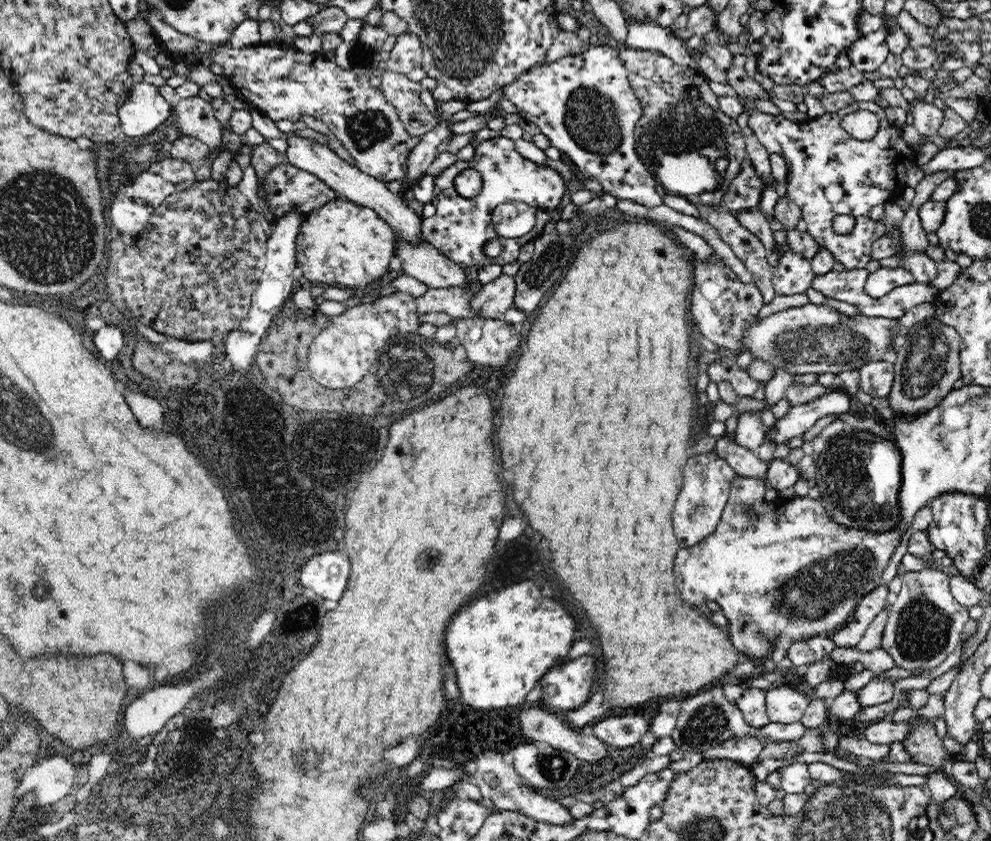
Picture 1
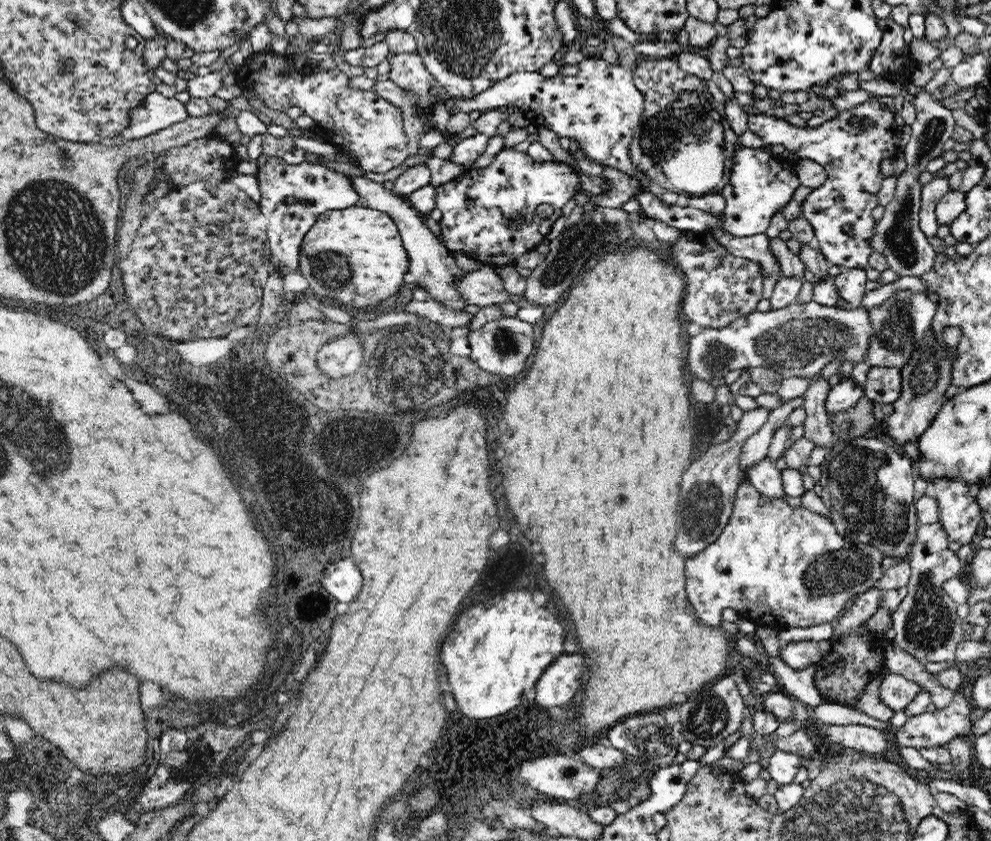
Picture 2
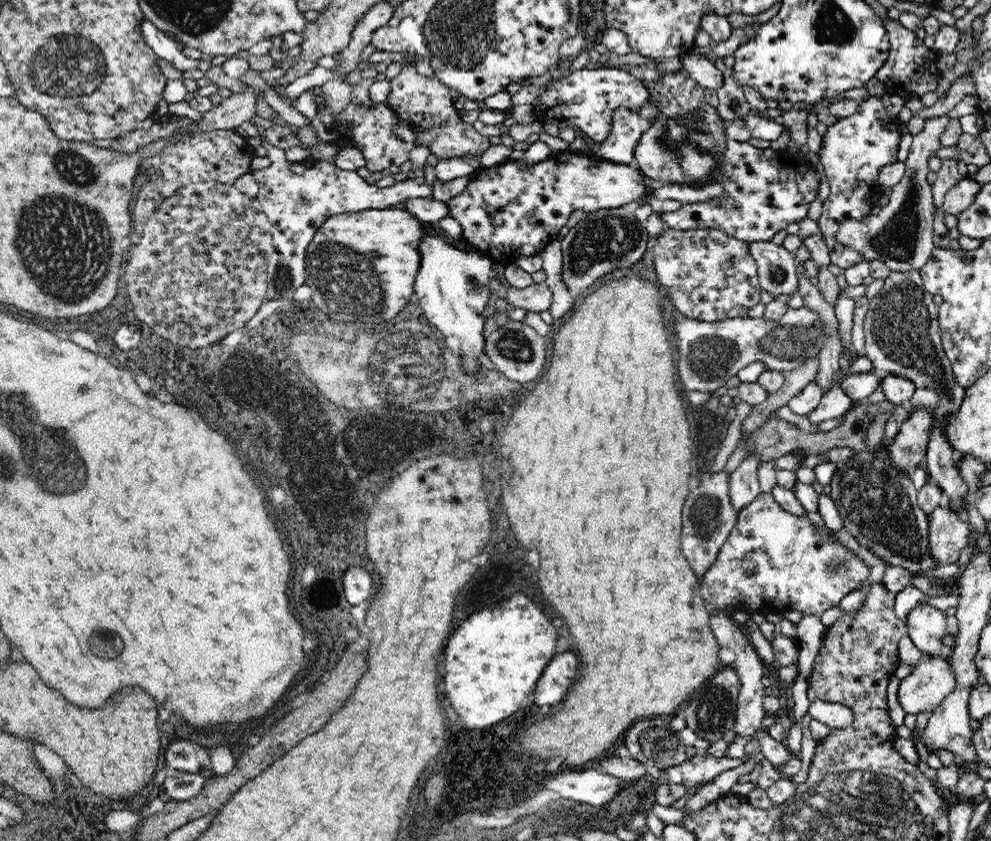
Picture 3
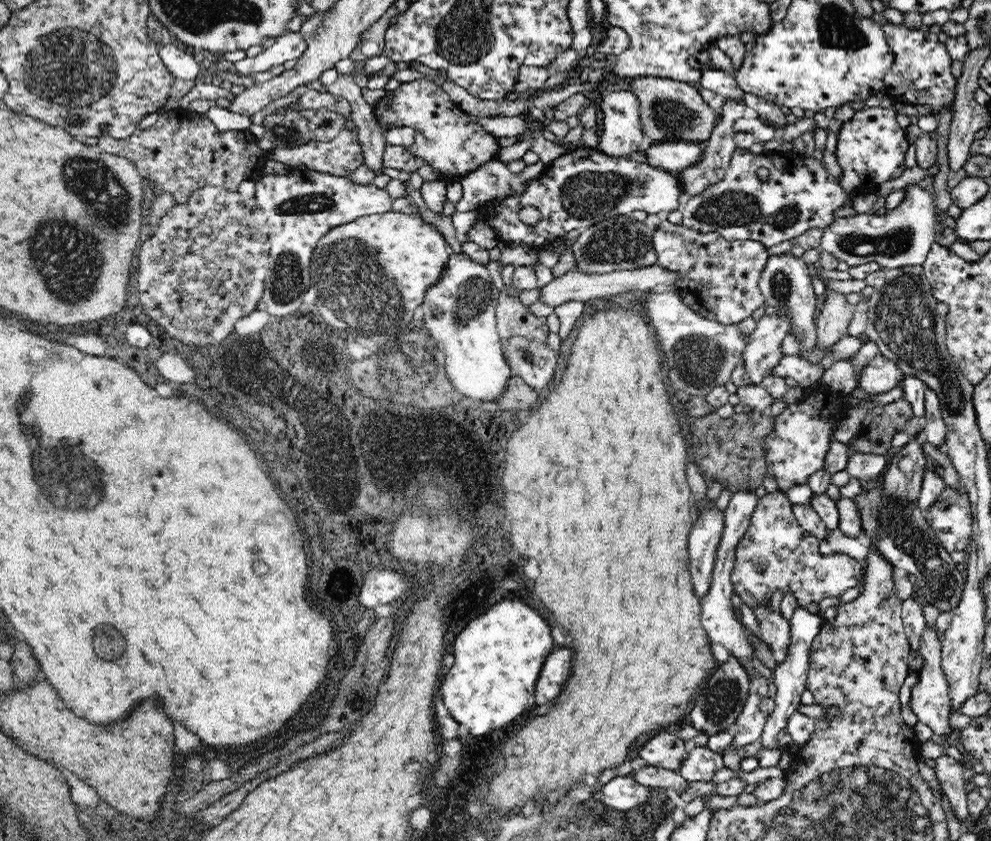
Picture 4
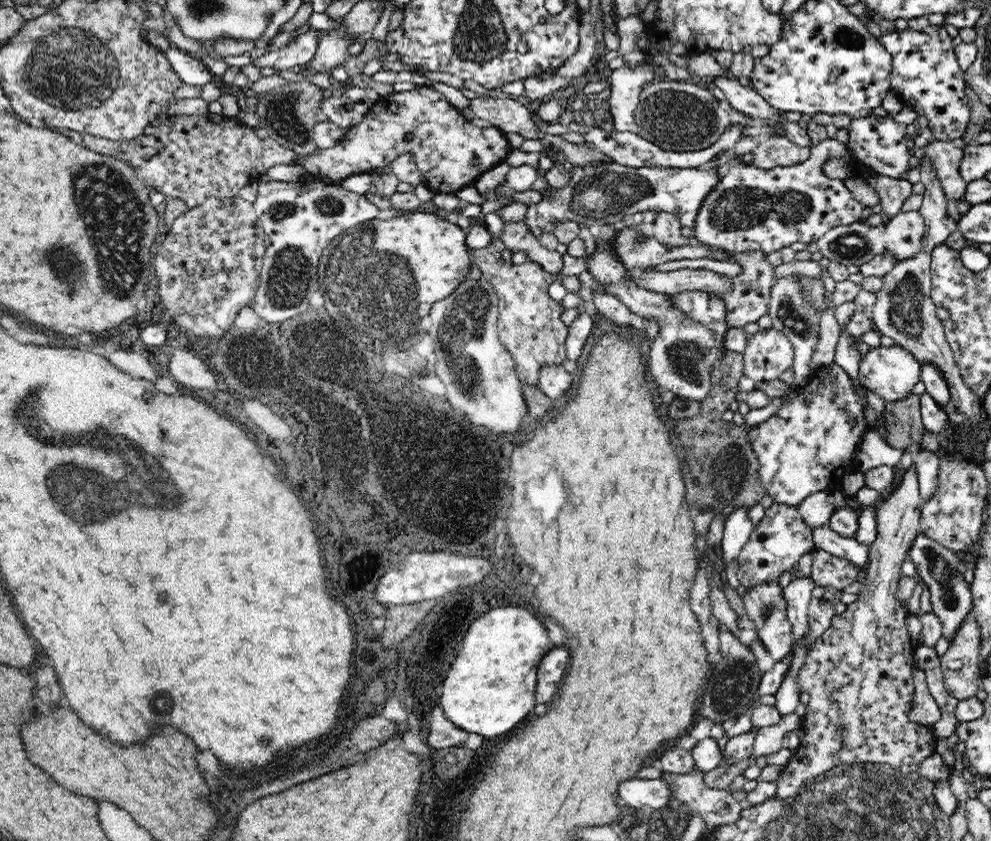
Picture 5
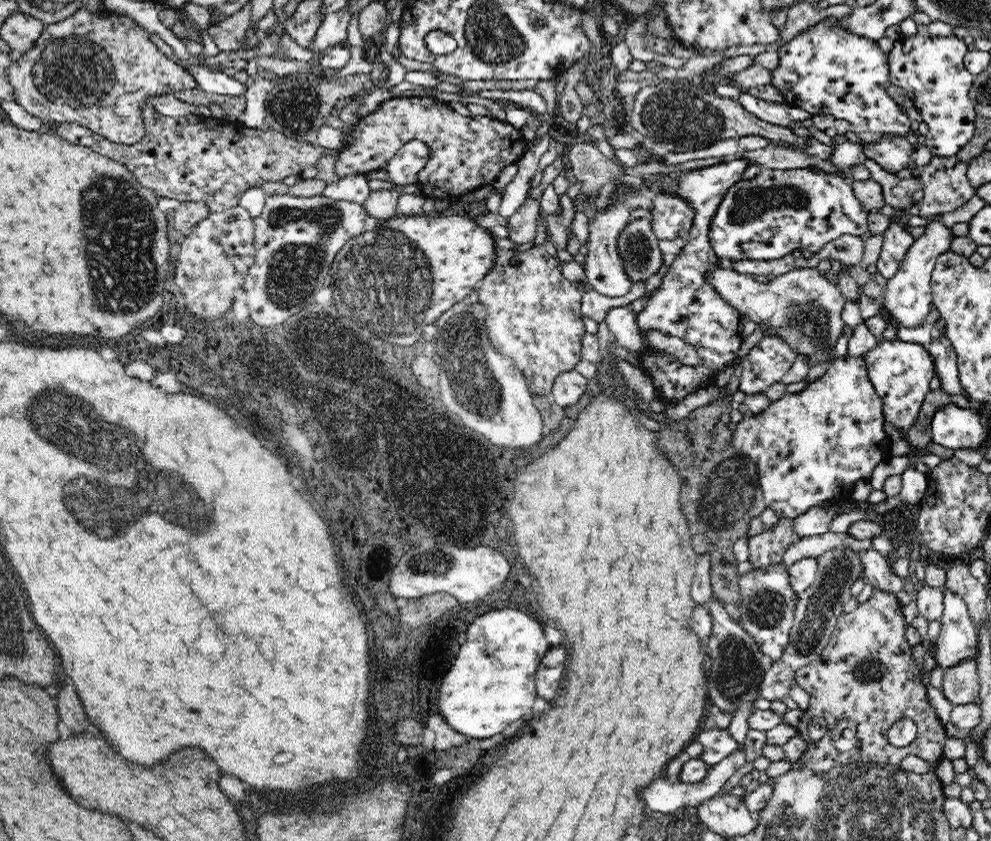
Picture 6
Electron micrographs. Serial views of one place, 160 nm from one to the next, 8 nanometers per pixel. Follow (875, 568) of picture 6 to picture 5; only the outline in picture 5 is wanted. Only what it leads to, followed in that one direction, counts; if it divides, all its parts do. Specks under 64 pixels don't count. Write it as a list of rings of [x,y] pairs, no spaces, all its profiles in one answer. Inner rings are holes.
[[[822,525],[811,529],[816,550],[828,552],[833,556],[853,562],[858,568],[868,568],[870,546],[858,542],[855,538],[844,538],[829,526]]]

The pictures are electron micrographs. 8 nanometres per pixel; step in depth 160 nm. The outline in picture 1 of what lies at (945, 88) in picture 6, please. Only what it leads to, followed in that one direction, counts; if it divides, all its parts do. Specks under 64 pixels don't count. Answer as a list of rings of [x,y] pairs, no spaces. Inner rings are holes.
[[[885,27],[863,36],[851,46],[847,56],[852,61],[851,67],[860,73],[879,71],[882,63],[888,58],[889,48],[884,42],[887,30]]]

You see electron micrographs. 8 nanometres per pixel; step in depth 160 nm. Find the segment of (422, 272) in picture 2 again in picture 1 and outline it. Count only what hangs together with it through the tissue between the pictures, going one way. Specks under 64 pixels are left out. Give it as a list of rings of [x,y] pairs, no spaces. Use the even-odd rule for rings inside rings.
[[[293,134],[288,136],[287,141],[286,162],[315,174],[322,182],[327,183],[332,190],[335,190],[340,198],[374,210],[393,228],[401,243],[417,245],[420,241],[424,241],[421,233],[422,218],[408,207],[404,193],[392,194],[385,182],[363,173],[358,167],[352,166],[338,157],[327,145],[318,144],[314,139],[300,138]]]

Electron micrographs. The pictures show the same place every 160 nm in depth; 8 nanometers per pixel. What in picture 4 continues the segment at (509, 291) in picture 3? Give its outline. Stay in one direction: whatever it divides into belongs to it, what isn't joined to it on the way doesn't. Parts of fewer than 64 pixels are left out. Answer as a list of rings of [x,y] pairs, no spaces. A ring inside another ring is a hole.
[[[652,265],[636,270],[617,270],[614,272],[606,272],[606,274],[586,274],[576,270],[569,270],[560,277],[552,279],[548,284],[539,288],[539,301],[548,306],[560,306],[570,301],[587,302],[589,300],[601,301],[604,298],[614,298],[617,294],[625,292],[637,292],[643,294],[646,290],[654,288],[657,284],[665,284],[672,289],[675,288],[675,282],[681,276],[677,276],[675,272],[666,270],[660,265]]]

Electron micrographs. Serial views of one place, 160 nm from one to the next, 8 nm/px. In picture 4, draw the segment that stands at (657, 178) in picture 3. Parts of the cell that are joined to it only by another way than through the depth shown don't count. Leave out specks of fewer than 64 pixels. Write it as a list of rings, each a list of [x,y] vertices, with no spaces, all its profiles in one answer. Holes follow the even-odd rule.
[[[656,142],[645,150],[645,162],[662,170],[680,173],[682,168],[690,168],[700,162],[704,150],[704,144],[698,142]]]

